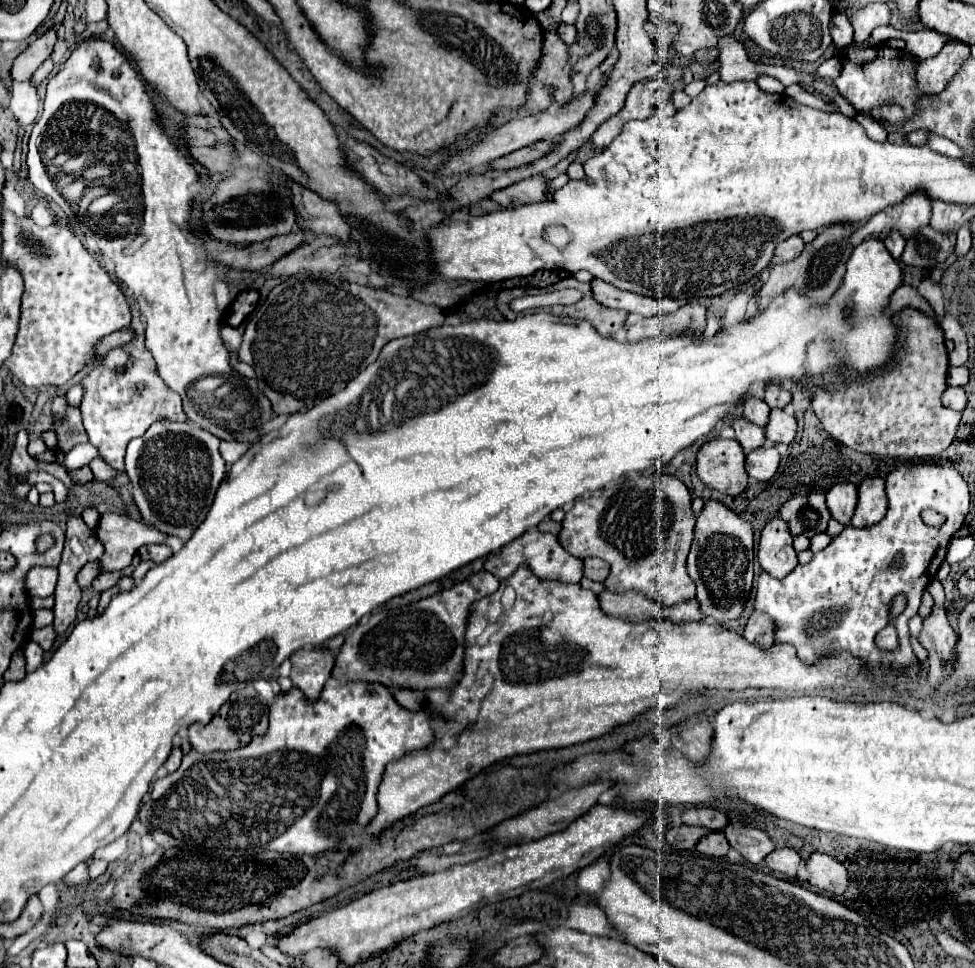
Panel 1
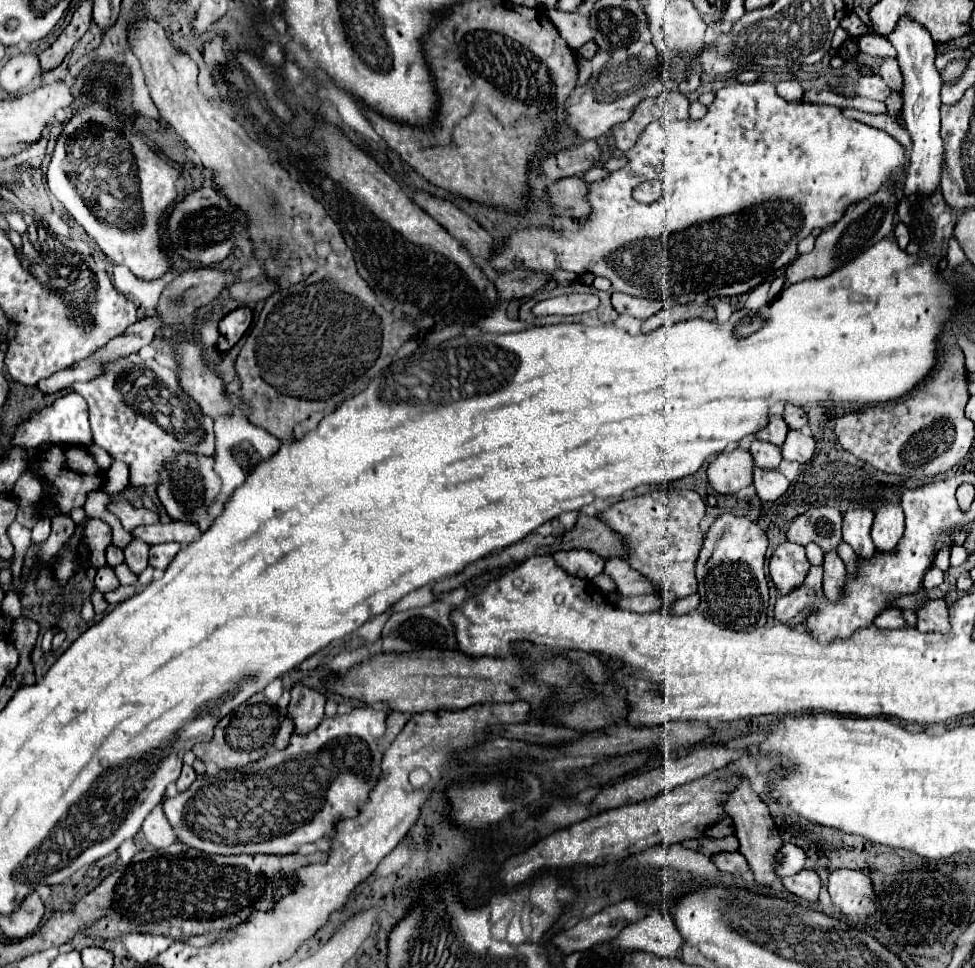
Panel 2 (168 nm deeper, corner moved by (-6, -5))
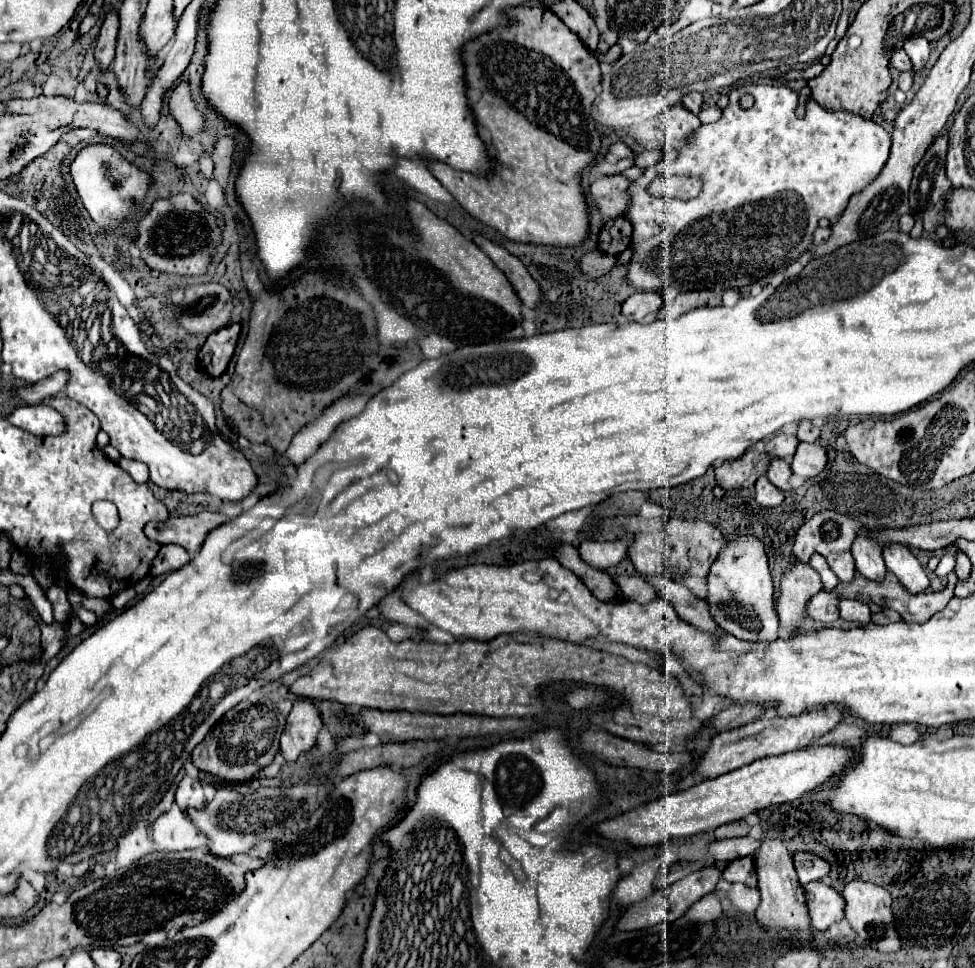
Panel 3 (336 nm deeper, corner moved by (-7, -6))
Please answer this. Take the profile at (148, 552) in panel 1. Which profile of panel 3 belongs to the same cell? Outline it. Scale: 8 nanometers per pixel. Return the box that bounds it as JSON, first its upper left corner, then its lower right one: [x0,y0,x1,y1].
[150,544,190,576]

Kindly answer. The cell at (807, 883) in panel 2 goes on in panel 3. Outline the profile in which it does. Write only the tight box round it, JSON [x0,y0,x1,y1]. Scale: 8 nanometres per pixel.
[804,882,844,930]

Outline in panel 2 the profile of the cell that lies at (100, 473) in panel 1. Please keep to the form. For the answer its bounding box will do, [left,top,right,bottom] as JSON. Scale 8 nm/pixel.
[88,444,113,471]

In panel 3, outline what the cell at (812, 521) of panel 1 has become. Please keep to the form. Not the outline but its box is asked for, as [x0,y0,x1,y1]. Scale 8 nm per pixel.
[794,512,862,582]

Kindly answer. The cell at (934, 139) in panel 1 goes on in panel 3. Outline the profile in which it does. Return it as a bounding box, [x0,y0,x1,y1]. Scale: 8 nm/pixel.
[904,36,930,72]

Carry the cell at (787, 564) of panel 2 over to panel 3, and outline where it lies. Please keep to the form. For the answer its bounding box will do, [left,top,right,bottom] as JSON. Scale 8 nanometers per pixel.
[776,562,822,638]

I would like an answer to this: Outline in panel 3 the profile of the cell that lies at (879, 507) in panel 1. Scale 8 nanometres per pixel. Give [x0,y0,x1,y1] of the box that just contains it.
[884,544,930,594]

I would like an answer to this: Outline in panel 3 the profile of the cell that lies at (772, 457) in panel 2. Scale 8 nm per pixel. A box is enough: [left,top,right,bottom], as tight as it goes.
[766,458,792,492]

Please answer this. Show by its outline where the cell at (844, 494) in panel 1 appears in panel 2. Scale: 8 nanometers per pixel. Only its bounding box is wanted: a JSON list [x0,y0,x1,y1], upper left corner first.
[843,507,875,557]

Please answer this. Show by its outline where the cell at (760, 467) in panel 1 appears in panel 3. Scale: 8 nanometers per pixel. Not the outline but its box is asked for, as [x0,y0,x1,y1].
[756,476,784,508]

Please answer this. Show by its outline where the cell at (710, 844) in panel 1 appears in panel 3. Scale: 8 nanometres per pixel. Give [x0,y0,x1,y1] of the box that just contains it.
[722,856,757,886]

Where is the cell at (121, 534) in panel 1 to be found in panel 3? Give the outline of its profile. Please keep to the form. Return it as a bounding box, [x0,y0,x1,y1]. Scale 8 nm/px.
[152,512,228,554]

